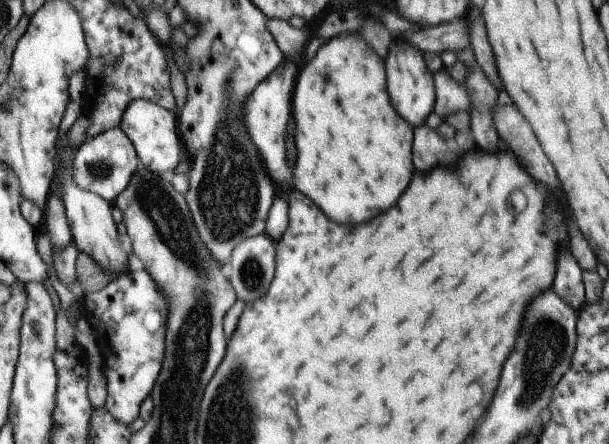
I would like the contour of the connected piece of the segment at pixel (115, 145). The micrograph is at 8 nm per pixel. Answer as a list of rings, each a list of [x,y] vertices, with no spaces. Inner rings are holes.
[[[117,126],[85,140],[74,155],[72,163],[74,164],[73,181],[80,188],[113,203],[129,185],[139,161],[128,135],[125,135],[125,132]]]

